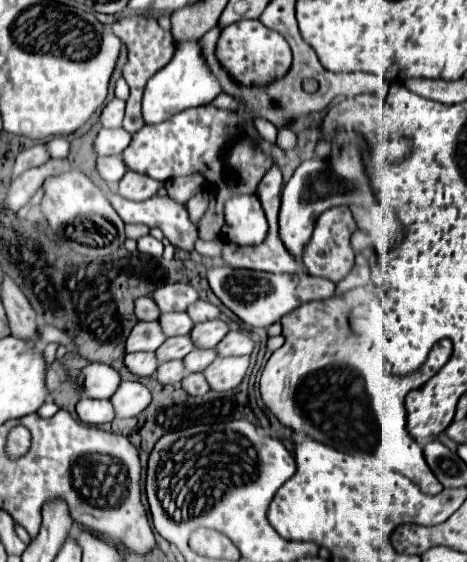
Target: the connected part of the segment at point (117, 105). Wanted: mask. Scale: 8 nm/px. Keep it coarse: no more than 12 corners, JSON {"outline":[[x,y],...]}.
{"outline":[[114,99],[102,109],[102,127],[122,127],[126,101]]}

